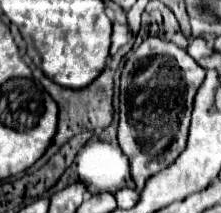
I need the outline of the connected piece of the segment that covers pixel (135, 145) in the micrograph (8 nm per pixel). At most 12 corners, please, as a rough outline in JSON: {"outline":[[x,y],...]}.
{"outline":[[147,38],[121,72],[137,190],[185,148],[205,70]]}

